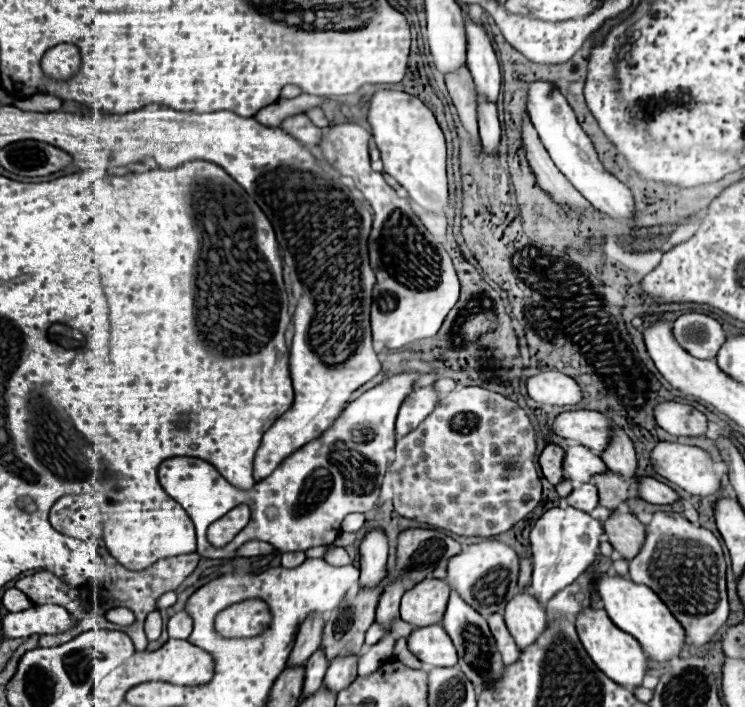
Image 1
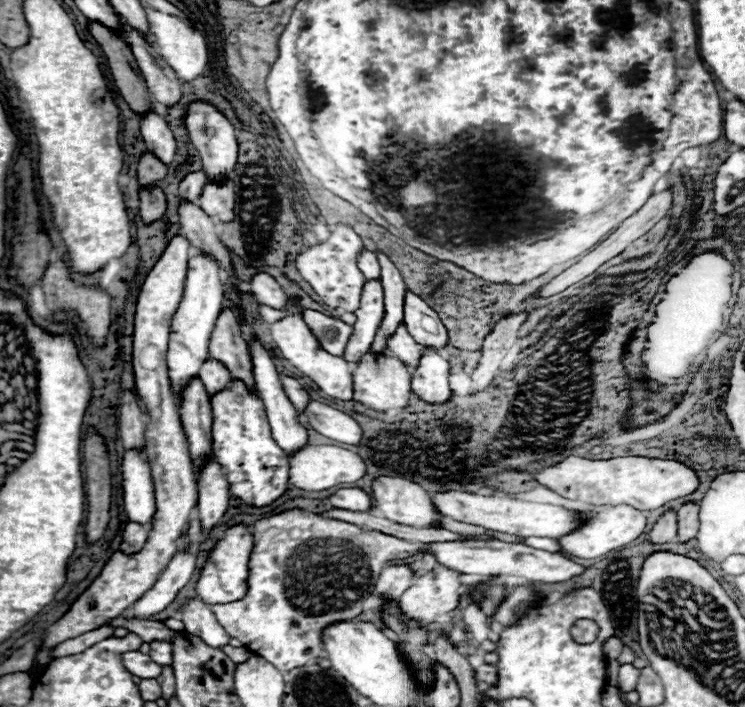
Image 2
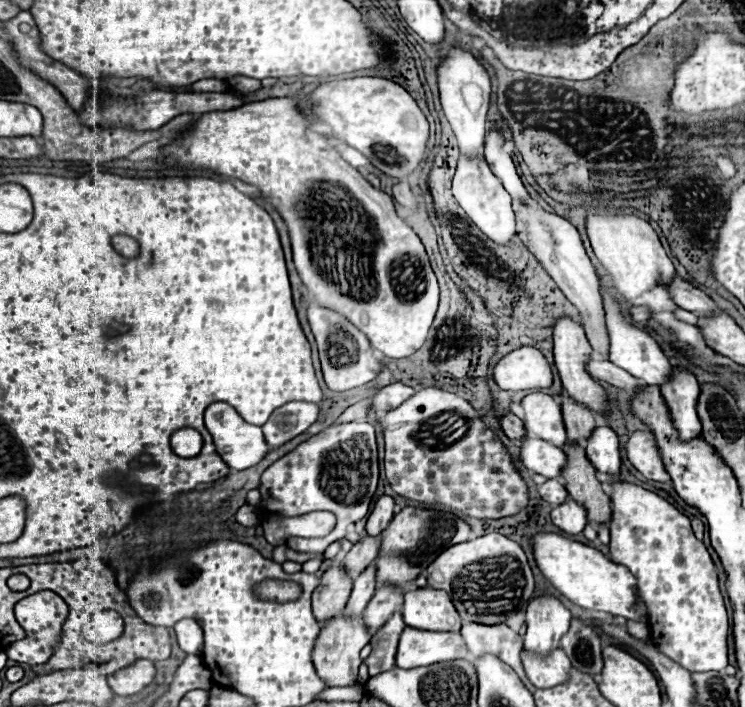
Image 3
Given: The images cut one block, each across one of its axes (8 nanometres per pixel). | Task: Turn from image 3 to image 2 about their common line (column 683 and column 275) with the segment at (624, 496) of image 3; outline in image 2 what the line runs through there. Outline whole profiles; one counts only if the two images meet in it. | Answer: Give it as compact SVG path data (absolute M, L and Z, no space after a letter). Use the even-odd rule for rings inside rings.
M292 508L292 510L286 510L286 512L280 512L280 514L272 514L272 516L264 516L260 520L256 520L254 524L254 548L250 552L250 560L248 560L248 592L244 598L236 600L236 602L228 602L228 604L214 604L210 606L210 610L214 612L216 620L224 626L224 630L238 638L250 652L258 654L258 656L264 656L270 664L274 664L280 672L288 672L288 670L294 670L294 668L300 668L304 666L308 660L312 658L318 658L322 654L322 628L332 624L332 622L338 622L338 620L350 620L354 616L358 616L362 612L362 602L374 592L376 588L376 580L380 576L380 570L384 568L384 564L388 564L390 560L404 560L404 558L410 558L414 556L418 550L422 548L422 544L410 544L406 540L398 540L394 536L388 536L388 534L380 534L380 532L364 532L360 530L358 526L350 524L350 522L342 522L342 520L334 520L334 518L324 518L322 514L314 514L314 512L308 512L308 510L300 510L300 508Z

